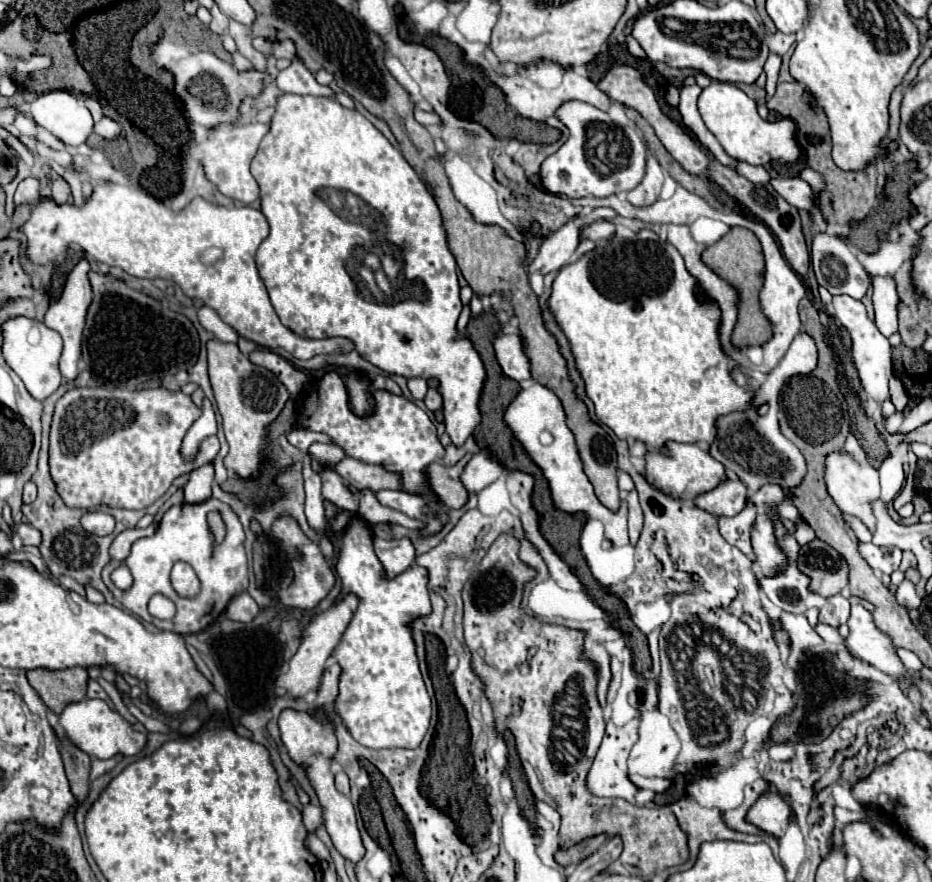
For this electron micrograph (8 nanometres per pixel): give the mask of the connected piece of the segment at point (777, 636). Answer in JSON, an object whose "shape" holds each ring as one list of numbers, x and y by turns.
{"shape":[[771,621,771,627,773,627,773,639,777,641,779,647,789,647,791,639,789,639,789,633,781,627,779,621]]}

